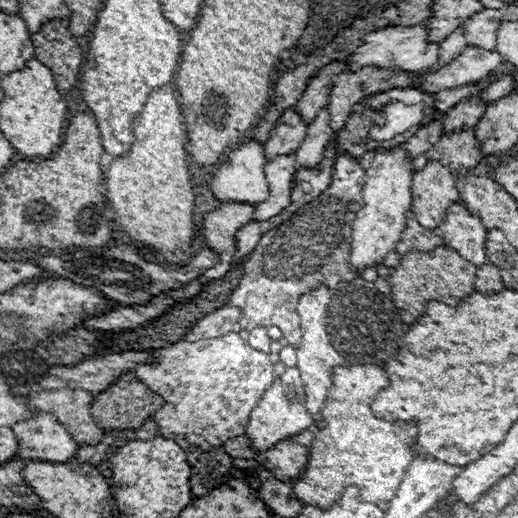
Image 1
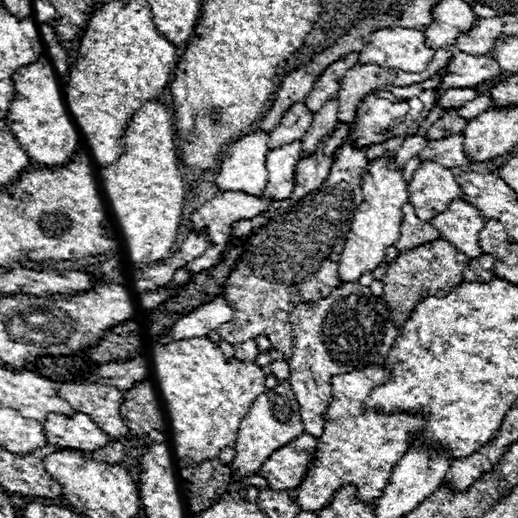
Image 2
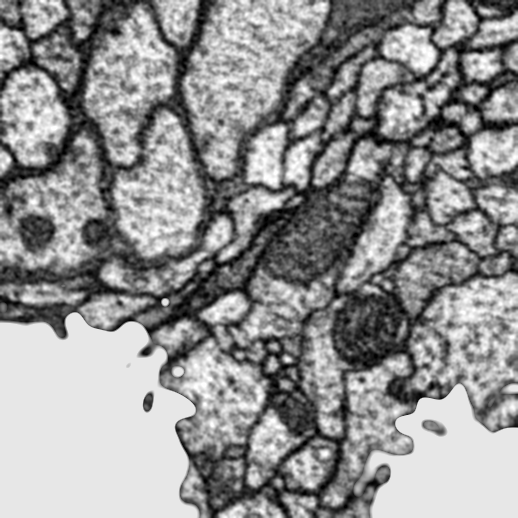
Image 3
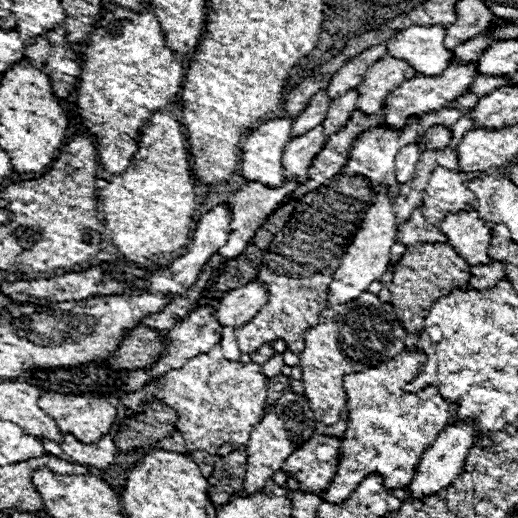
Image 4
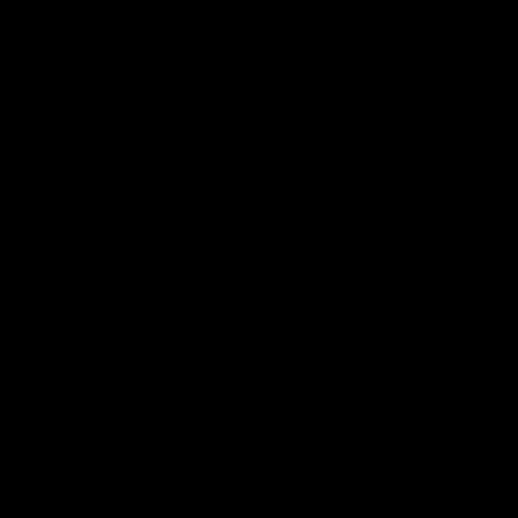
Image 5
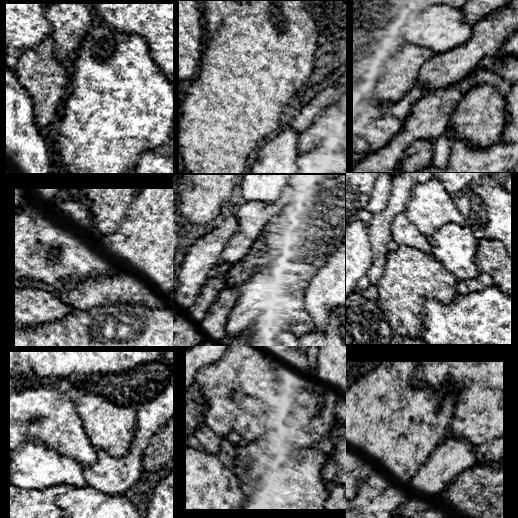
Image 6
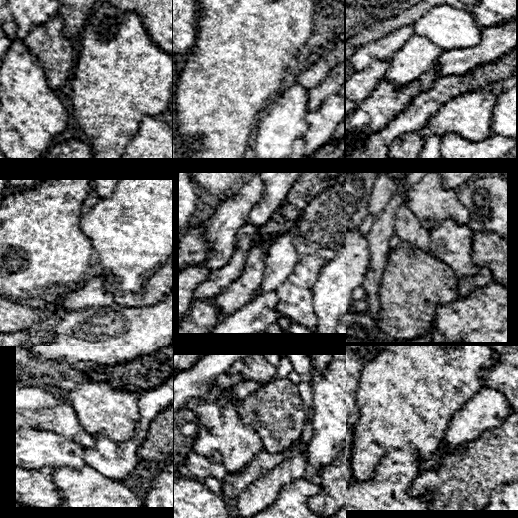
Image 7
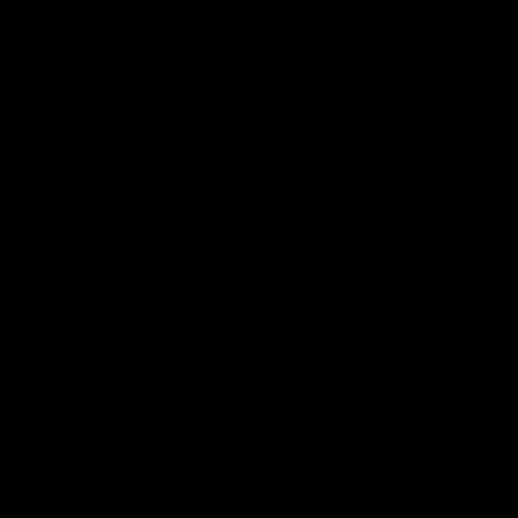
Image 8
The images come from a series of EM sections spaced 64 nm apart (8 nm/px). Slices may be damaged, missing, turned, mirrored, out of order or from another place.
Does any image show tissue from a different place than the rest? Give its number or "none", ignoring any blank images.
none

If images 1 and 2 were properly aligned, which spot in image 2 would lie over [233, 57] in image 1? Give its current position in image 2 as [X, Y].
[235, 60]

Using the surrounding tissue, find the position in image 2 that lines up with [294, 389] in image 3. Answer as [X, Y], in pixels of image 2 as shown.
[283, 389]

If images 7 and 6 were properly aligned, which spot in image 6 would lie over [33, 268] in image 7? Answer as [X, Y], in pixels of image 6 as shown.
[68, 263]

